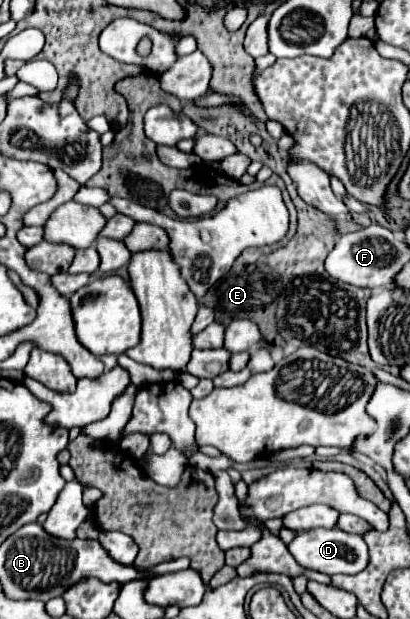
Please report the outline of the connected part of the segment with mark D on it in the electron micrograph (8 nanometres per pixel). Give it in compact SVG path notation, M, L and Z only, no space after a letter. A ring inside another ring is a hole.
M318 528L310 532L296 532L296 538L288 544L290 554L296 558L296 562L304 568L324 572L328 576L334 574L356 574L362 572L368 566L368 546L362 536L348 534L340 528Z

